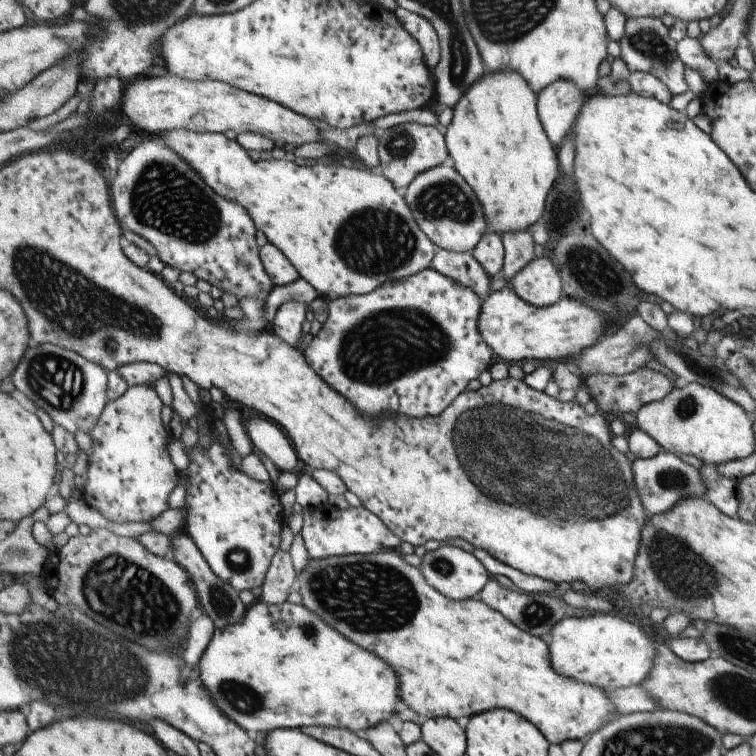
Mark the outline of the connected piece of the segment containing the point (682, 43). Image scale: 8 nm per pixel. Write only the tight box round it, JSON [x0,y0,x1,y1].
[675,36,718,83]

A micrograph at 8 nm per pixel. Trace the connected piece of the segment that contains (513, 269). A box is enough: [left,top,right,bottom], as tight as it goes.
[502,230,536,282]

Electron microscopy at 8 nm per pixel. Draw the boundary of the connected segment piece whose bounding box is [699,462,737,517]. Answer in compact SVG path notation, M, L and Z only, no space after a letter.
M703 462L699 467L699 472L702 473L703 484L707 488L703 497L710 501L712 505L715 505L719 512L735 517L737 512L736 481L721 476L717 472L717 465L712 463L706 464Z

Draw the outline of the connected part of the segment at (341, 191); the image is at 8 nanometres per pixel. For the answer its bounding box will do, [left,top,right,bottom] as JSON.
[167,129,439,325]

